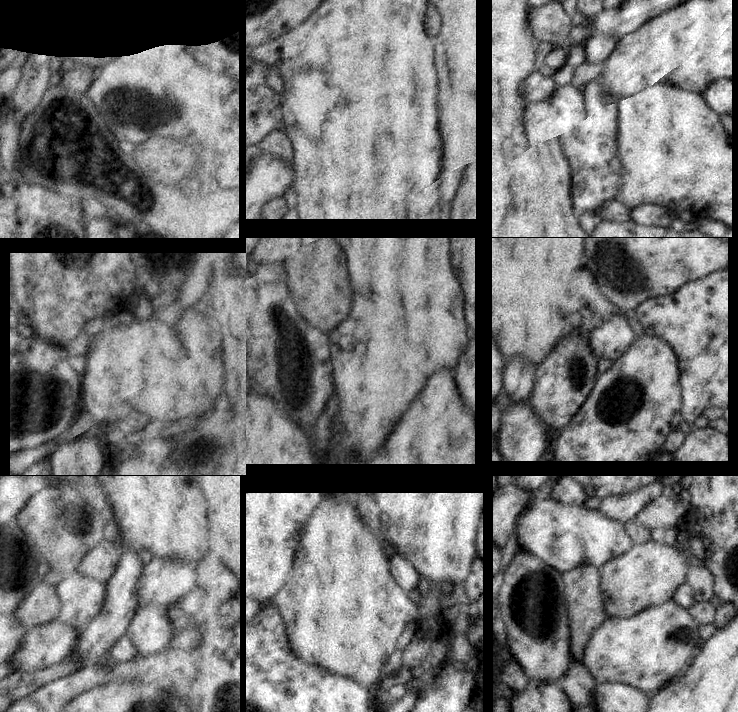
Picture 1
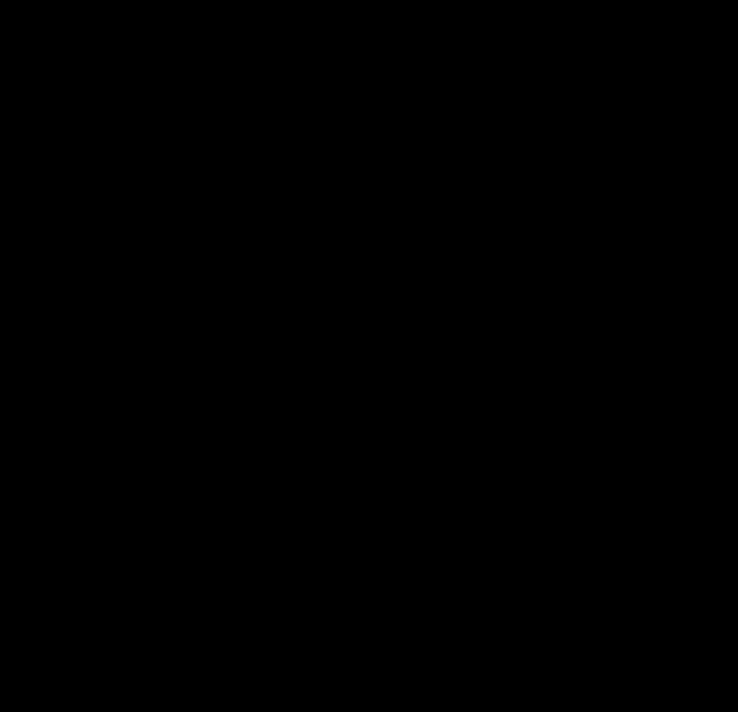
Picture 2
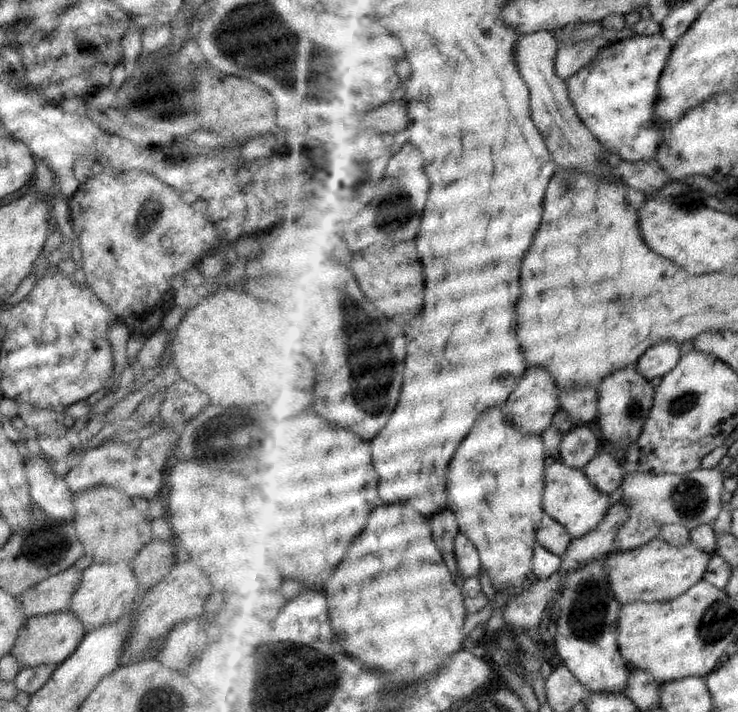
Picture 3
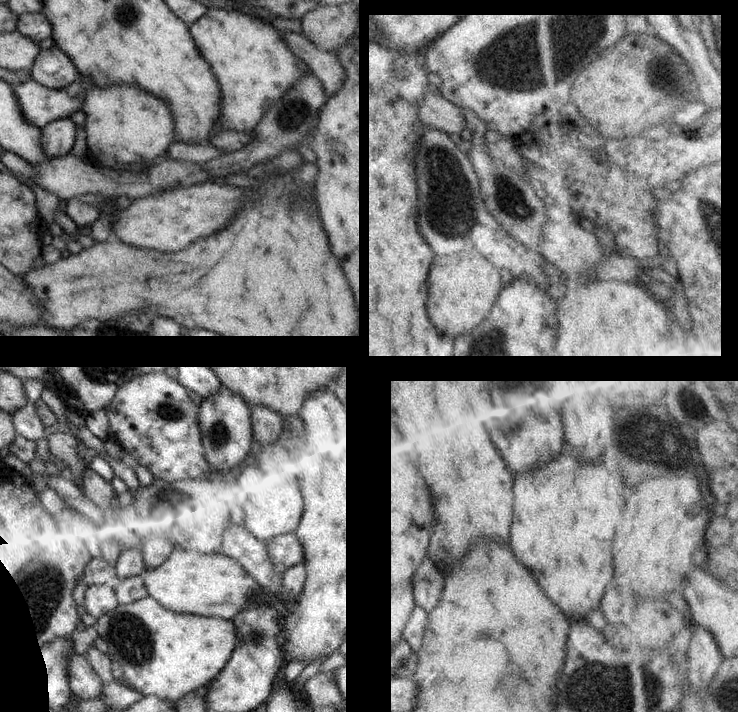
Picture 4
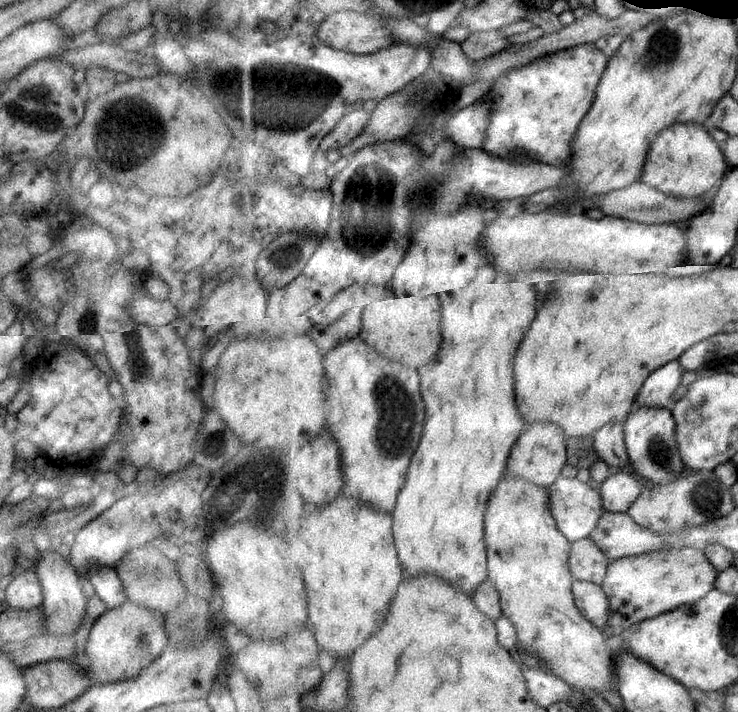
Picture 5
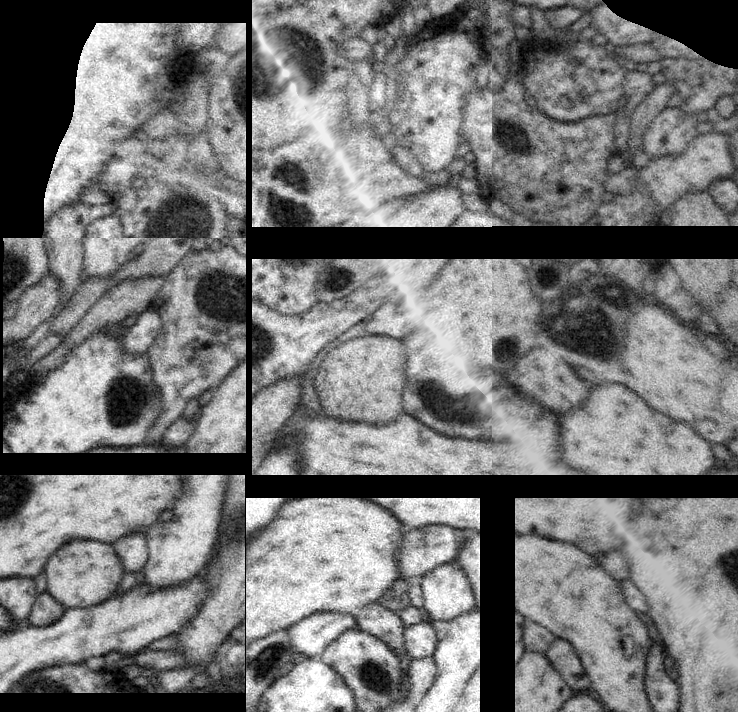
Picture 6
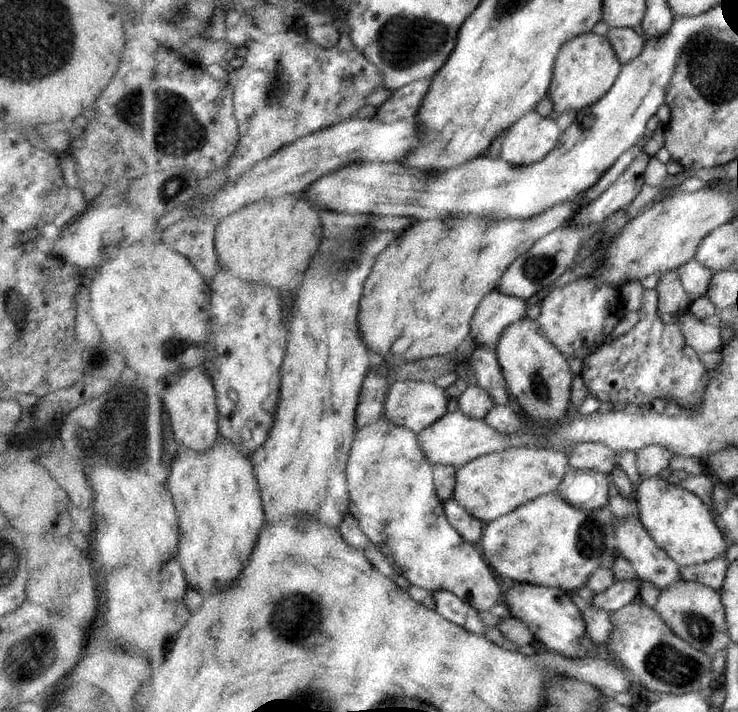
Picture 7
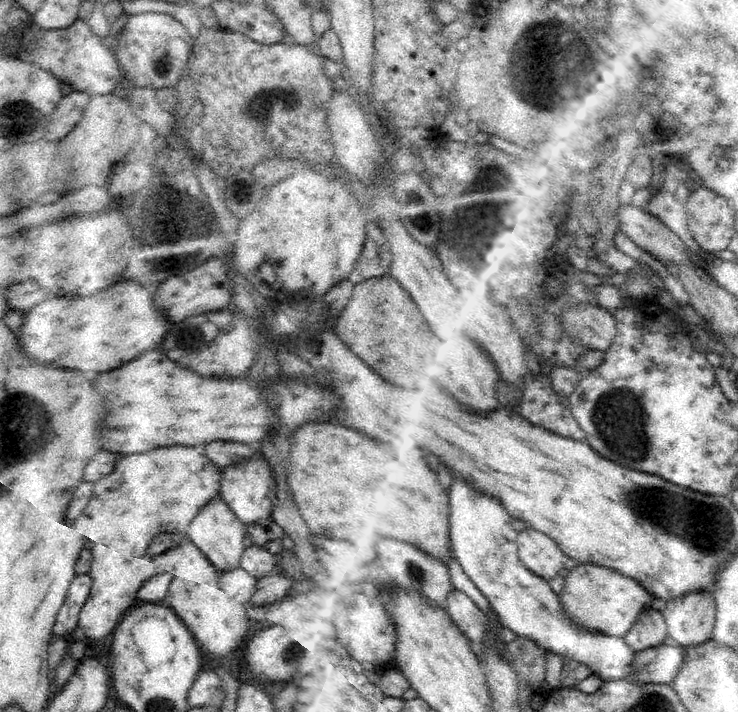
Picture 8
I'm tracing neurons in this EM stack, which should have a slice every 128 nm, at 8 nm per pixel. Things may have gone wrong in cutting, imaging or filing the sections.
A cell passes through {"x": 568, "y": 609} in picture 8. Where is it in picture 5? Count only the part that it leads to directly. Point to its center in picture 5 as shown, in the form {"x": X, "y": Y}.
{"x": 684, "y": 161}

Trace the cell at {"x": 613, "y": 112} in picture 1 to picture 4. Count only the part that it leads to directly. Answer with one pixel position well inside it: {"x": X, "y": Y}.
{"x": 249, "y": 59}

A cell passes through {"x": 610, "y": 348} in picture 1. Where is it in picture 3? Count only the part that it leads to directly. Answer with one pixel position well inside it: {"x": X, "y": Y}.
{"x": 659, "y": 361}

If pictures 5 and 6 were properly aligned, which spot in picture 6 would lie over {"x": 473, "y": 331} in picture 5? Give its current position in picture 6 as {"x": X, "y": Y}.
{"x": 337, "y": 442}

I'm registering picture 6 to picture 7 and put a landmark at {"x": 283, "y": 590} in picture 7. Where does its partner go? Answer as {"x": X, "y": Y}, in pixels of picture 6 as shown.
{"x": 720, "y": 548}

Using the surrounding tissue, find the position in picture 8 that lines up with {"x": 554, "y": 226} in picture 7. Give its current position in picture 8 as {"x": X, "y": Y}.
{"x": 460, "y": 593}

